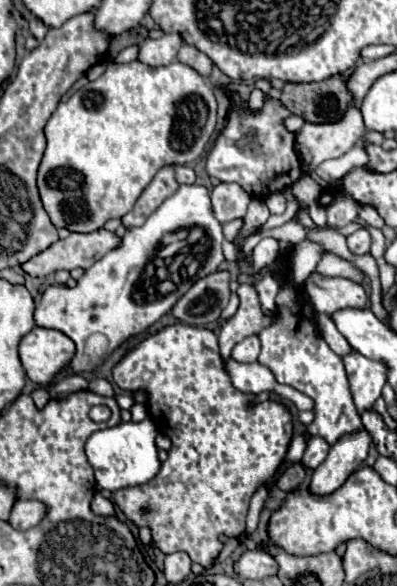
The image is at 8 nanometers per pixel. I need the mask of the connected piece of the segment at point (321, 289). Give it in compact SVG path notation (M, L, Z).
M312 273L306 281L306 297L318 313L334 315L340 309L366 309L368 295L364 293L362 285L334 277L324 279L318 273Z

